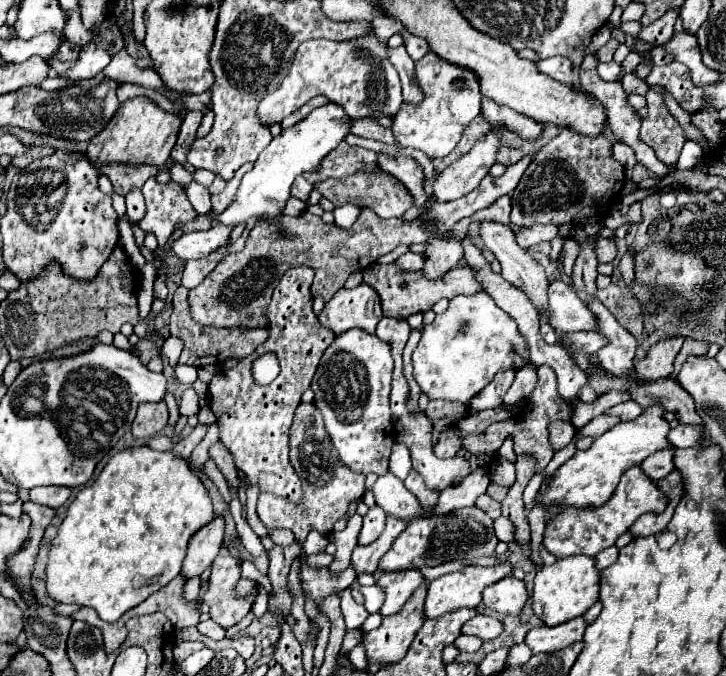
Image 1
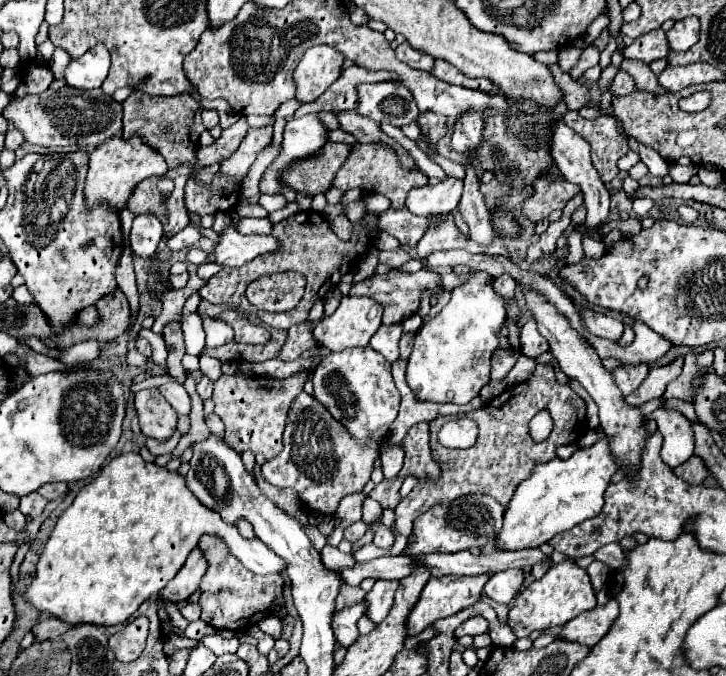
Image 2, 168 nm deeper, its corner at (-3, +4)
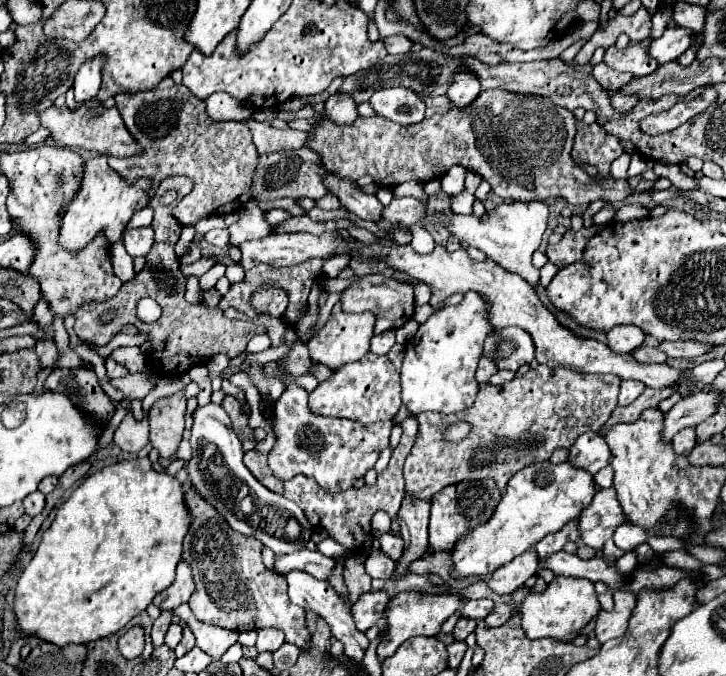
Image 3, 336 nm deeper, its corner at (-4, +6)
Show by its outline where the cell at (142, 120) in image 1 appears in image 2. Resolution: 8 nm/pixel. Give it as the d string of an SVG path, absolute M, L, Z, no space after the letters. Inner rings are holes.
M123 137L105 141L91 153L91 159L89 159L89 173L85 181L85 203L89 209L101 203L107 203L109 209L123 211L127 209L127 201L133 189L143 179L163 177L165 173L167 173L167 163L163 161L163 157L159 157L159 153L155 153L153 149L147 149L147 145L139 141L139 137L131 137L129 141Z

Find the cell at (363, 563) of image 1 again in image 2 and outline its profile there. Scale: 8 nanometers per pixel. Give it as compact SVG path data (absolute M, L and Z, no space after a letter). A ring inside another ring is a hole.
M551 363L537 365L531 377L511 389L505 389L499 397L487 401L483 407L469 411L467 417L477 421L479 425L479 437L477 443L471 449L447 449L437 443L437 433L447 423L447 415L439 415L433 421L429 421L429 447L431 447L431 459L439 463L441 475L437 481L431 479L417 479L417 485L413 491L401 499L401 503L395 509L397 515L397 529L401 535L409 537L413 529L413 521L419 517L419 513L425 513L431 509L431 505L453 501L461 495L469 493L487 493L495 497L503 507L513 497L515 487L537 463L555 459L555 449L559 445L575 443L585 431L587 431L587 405L585 401L569 387L561 385L555 379L555 371ZM547 409L553 419L553 431L543 443L535 443L529 435L529 421L539 413Z

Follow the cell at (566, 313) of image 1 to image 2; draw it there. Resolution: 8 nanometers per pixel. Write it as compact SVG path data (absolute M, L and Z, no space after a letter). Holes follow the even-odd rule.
M579 309L581 317L583 317L583 323L587 327L589 333L593 335L599 335L603 339L609 339L613 343L619 341L619 337L623 335L623 323L619 319L613 319L613 317L607 317L603 313L593 313L593 311L587 311L587 309Z

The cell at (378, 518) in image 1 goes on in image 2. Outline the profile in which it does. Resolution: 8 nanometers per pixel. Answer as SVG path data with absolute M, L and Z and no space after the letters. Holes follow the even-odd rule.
M375 523L375 539L373 539L373 543L377 547L381 547L381 549L389 549L393 545L393 541L395 541L393 533L383 523Z

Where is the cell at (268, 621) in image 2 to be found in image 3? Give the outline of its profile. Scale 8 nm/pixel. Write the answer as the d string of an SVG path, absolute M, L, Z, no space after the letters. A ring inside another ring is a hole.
M276 627L258 629L256 635L258 635L258 641L256 641L258 651L276 651L284 643L284 633Z

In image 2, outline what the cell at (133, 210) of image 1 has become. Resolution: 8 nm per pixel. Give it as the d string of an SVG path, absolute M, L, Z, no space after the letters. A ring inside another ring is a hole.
M137 215L131 229L131 251L141 259L149 259L163 237L161 223L155 215Z

